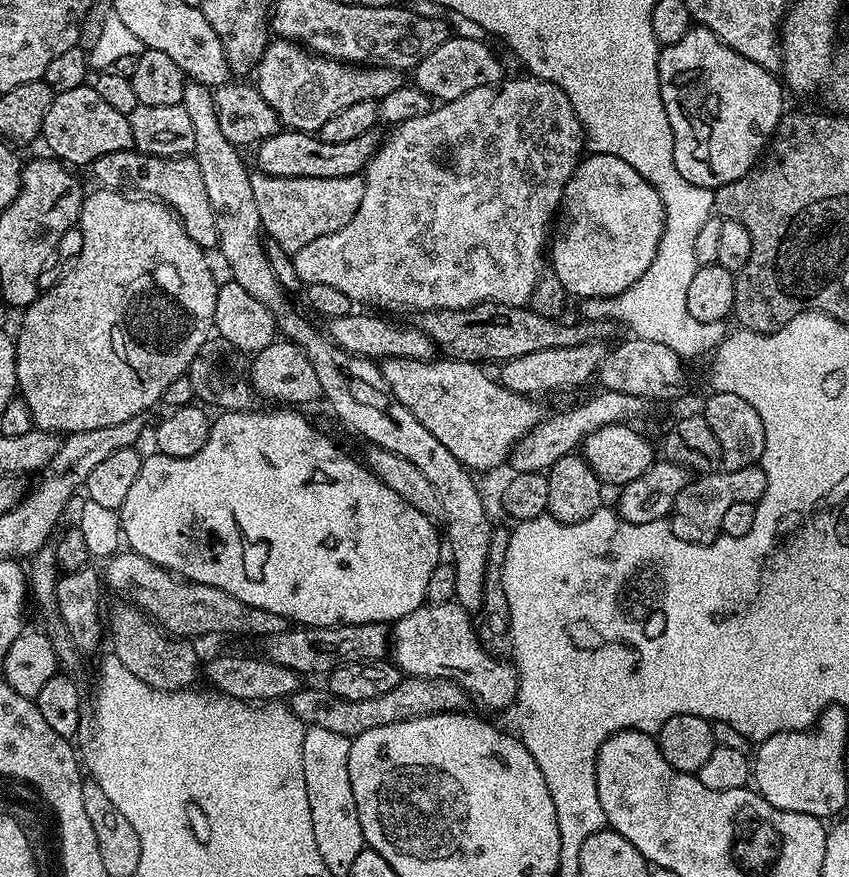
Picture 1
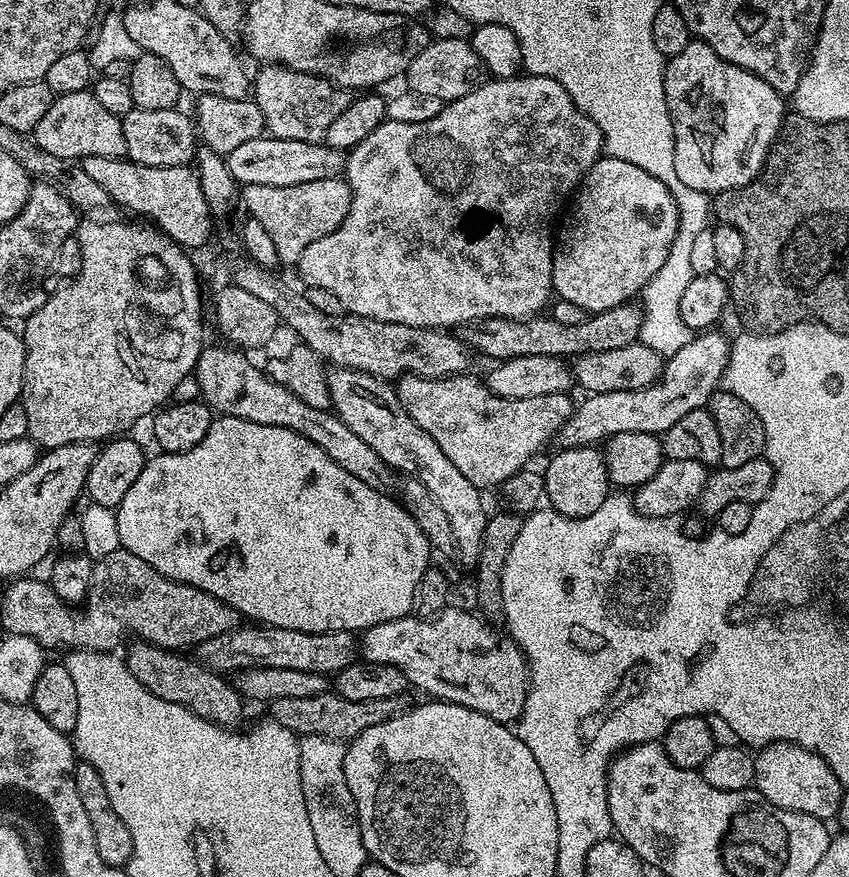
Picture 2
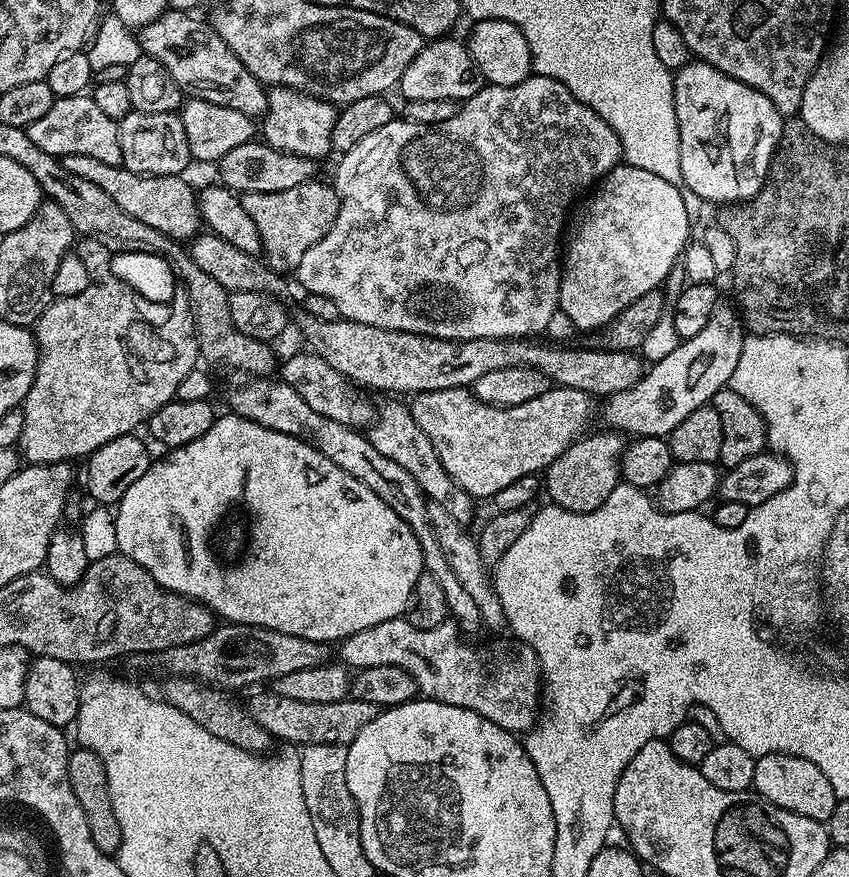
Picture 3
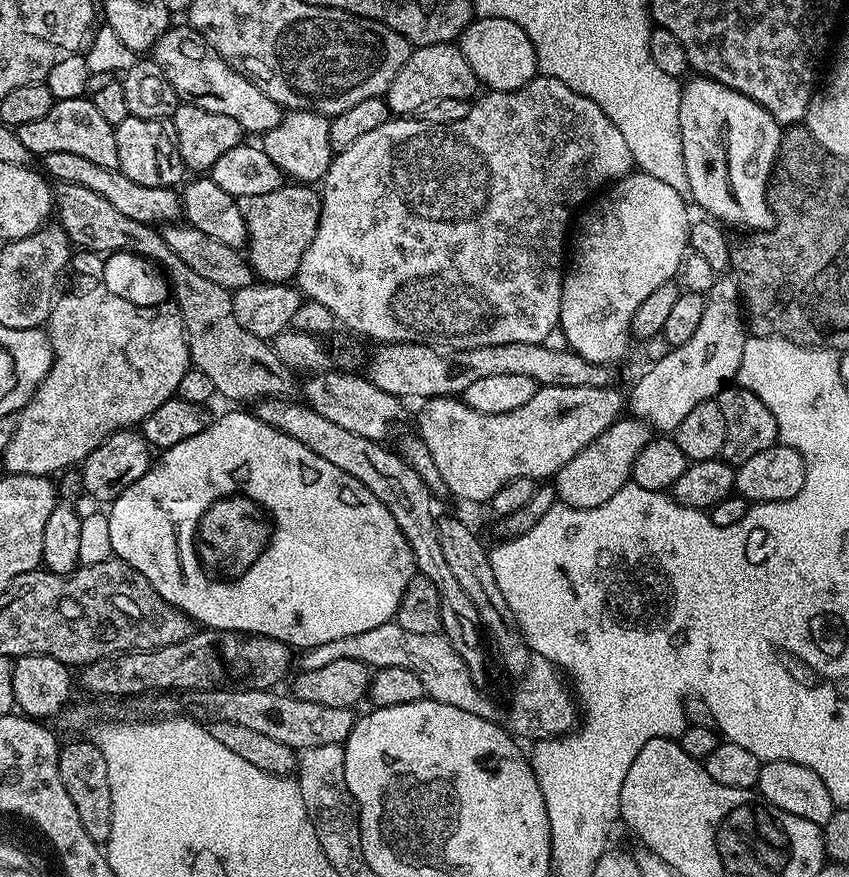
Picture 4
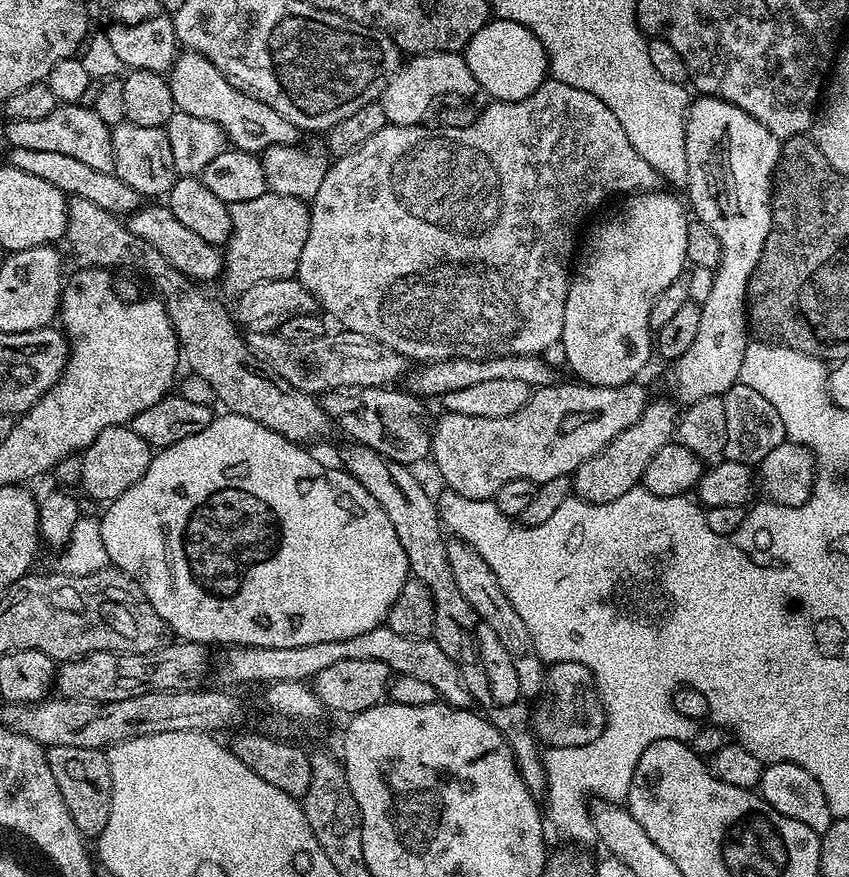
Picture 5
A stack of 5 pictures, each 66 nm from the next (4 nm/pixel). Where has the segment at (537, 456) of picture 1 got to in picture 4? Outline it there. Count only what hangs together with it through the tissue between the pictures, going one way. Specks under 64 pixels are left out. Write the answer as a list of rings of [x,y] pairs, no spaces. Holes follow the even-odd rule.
[[[717,279],[702,310],[702,322],[698,322],[698,330],[694,330],[690,342],[682,342],[682,346],[669,348],[662,359],[648,366],[652,368],[646,369],[637,378],[632,396],[630,392],[626,400],[635,419],[643,420],[657,433],[675,433],[678,422],[682,422],[682,418],[686,418],[686,414],[690,414],[694,406],[707,400],[715,400],[723,388],[735,381],[746,339],[746,320],[737,296],[735,279]]]

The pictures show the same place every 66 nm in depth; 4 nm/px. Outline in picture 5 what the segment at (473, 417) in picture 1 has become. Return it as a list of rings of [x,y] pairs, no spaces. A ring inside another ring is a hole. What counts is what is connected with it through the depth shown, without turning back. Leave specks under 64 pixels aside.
[[[640,382],[613,388],[571,383],[535,389],[526,406],[506,418],[470,418],[470,414],[453,412],[435,417],[430,460],[436,463],[445,485],[462,498],[492,500],[514,478],[526,478],[539,486],[550,478],[571,477],[586,458],[634,426],[650,402]]]

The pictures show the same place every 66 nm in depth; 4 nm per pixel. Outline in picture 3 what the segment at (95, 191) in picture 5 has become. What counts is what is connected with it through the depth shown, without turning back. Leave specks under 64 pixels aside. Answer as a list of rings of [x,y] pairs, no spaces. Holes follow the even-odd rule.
[[[70,154],[63,157],[62,163],[66,166],[66,170],[70,170],[70,174],[78,174],[78,178],[86,178],[86,182],[94,182],[94,186],[98,186],[105,194],[110,194],[110,198],[118,202],[119,208],[126,210],[126,214],[130,214],[130,218],[138,218],[138,222],[146,222],[146,226],[154,226],[154,230],[162,230],[162,234],[166,234],[171,240],[188,242],[201,235],[202,221],[198,192],[195,187],[192,189],[187,184],[184,176],[134,174],[119,164],[109,166],[108,163],[98,162],[98,158],[90,158],[87,154]]]

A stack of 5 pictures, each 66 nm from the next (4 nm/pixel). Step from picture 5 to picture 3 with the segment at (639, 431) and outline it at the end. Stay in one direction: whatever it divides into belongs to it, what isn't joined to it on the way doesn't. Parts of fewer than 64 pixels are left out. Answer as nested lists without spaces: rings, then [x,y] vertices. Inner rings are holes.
[[[592,430],[575,440],[543,473],[542,488],[551,503],[571,512],[593,512],[614,494],[614,486],[622,480],[626,440],[615,430],[603,431]]]

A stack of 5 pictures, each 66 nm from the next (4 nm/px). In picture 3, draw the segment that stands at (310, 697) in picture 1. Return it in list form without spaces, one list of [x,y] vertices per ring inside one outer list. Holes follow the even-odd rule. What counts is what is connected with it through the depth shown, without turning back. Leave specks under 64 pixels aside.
[[[264,690],[261,696],[247,701],[246,707],[254,722],[262,726],[277,741],[288,746],[307,746],[309,744],[347,745],[356,737],[358,730],[370,722],[378,711],[375,704],[361,700],[346,699],[338,702],[298,702],[294,698],[282,698],[275,691]]]

